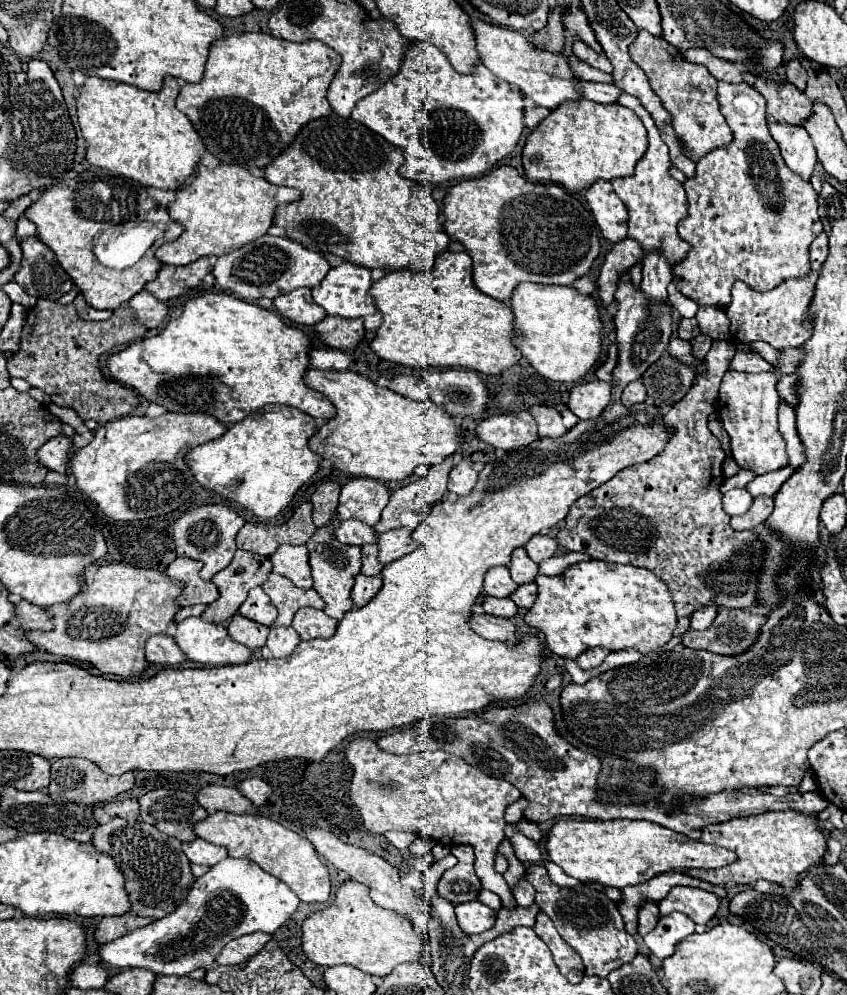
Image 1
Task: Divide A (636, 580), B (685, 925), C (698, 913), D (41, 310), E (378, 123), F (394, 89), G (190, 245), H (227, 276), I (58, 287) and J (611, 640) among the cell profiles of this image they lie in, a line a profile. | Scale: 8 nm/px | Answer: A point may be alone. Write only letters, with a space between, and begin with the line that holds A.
A J
B
C
D
E F
G
H
I

